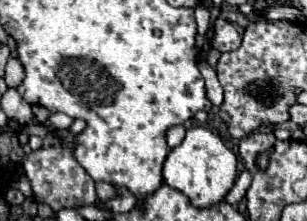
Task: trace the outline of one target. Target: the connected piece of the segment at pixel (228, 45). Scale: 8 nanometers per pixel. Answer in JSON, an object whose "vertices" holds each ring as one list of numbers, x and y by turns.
{"vertices":[[216,18,212,24,214,24,214,38,210,42,212,48,216,48,220,52,230,52,240,46,242,38,240,38,238,30,234,28,234,24,230,24,224,18]]}

